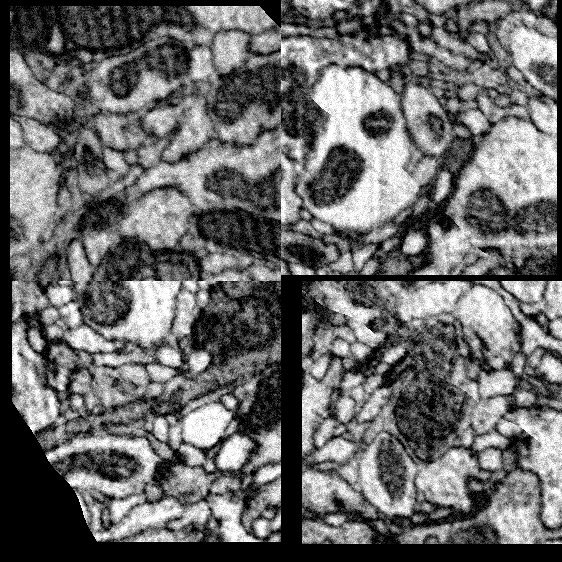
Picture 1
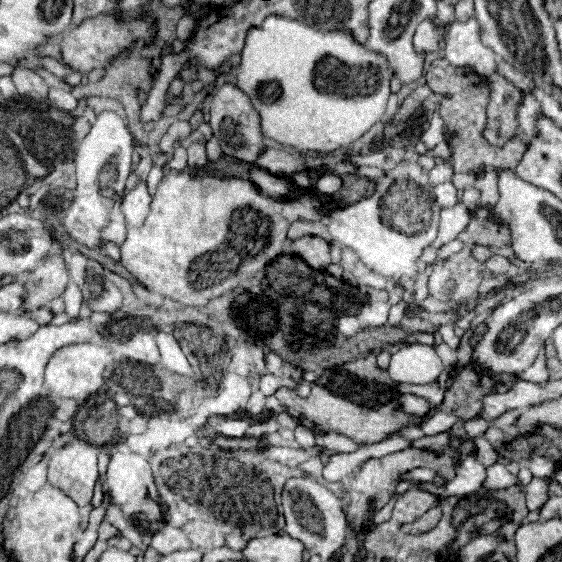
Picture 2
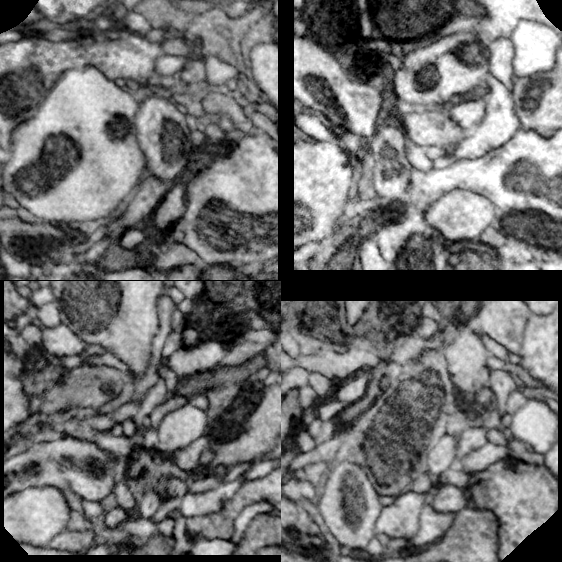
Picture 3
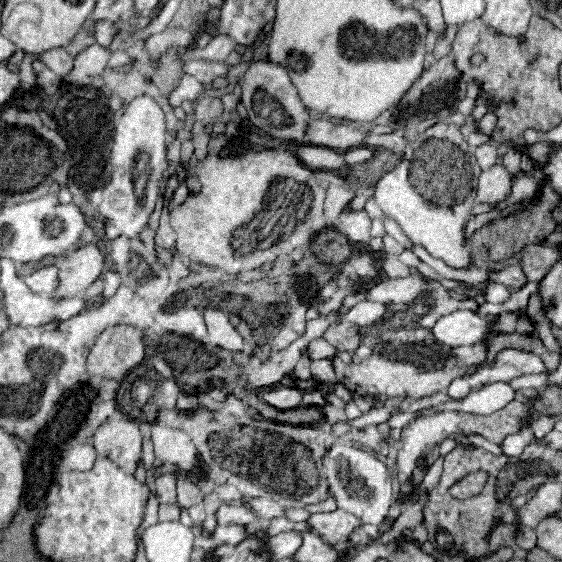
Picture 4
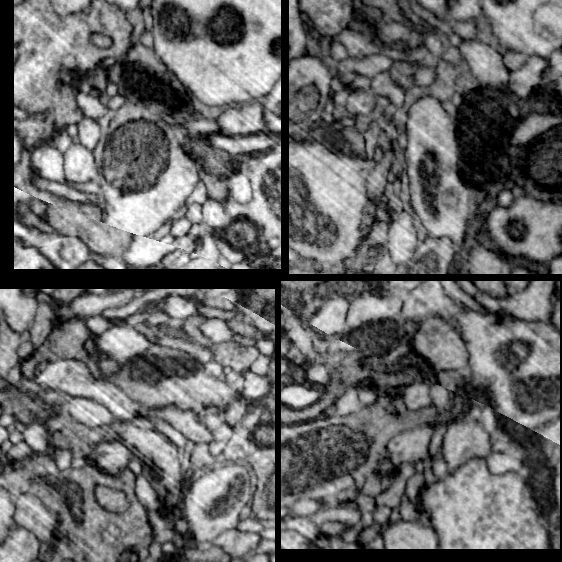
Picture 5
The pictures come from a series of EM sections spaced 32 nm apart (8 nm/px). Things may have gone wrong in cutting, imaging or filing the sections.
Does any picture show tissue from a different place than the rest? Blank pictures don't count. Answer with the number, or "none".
none

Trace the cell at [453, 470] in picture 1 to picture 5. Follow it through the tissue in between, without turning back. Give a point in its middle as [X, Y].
[236, 544]

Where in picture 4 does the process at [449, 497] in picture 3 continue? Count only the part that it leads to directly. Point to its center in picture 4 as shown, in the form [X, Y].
[285, 545]

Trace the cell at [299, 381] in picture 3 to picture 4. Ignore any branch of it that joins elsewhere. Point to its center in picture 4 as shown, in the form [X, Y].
[318, 349]

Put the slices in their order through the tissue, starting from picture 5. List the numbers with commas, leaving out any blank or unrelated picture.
5, 4, 3, 2, 1

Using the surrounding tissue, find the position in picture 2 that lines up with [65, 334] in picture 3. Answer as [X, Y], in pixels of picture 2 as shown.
[447, 219]

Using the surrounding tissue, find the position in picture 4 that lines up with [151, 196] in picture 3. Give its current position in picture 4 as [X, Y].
[320, 134]

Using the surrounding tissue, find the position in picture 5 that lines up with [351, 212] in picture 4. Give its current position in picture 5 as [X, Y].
[223, 196]

